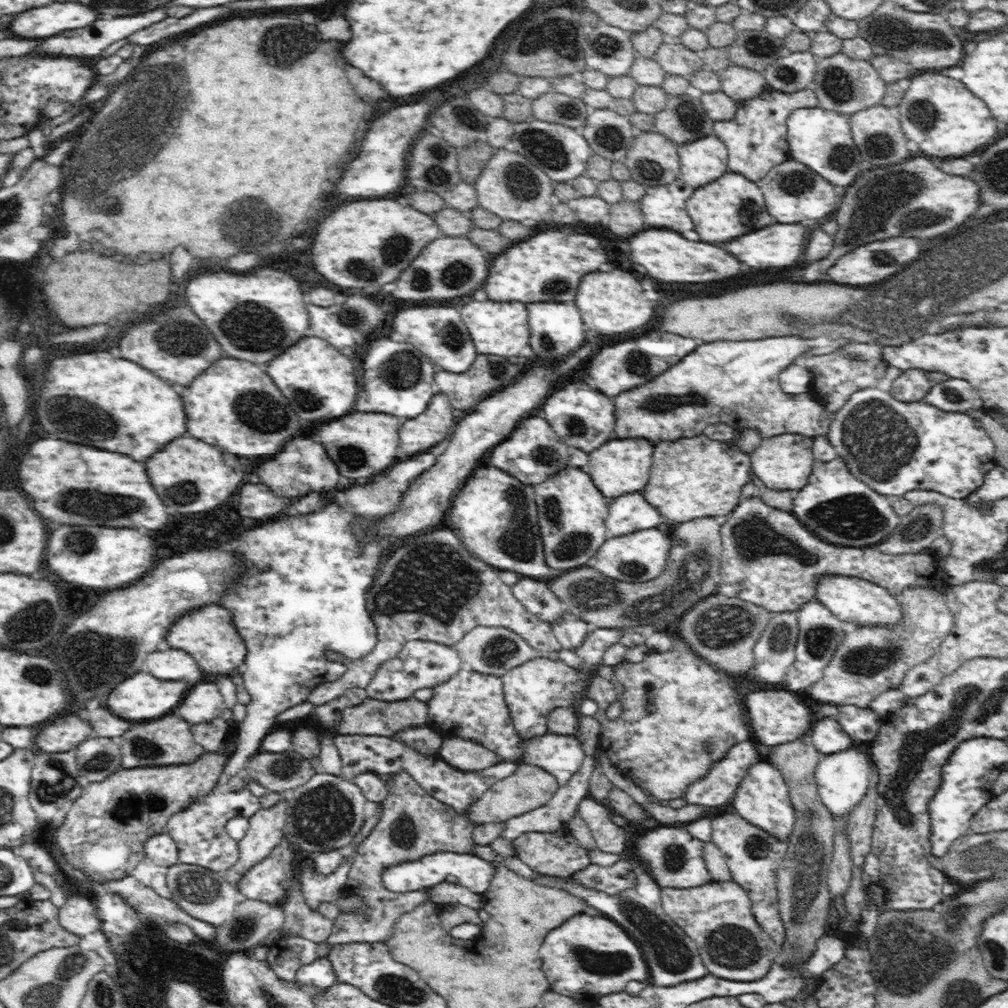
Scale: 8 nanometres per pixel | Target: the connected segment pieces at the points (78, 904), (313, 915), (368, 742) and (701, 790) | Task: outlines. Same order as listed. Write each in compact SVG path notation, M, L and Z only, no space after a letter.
M68 886L65 892L65 902L58 907L58 920L61 928L80 937L95 930L101 930L100 920L91 902L92 897L74 894Z
M296 876L288 878L288 883L290 888L286 890L287 903L283 906L285 921L280 938L286 938L288 934L297 934L316 944L326 943L333 929L333 921L318 913L317 910L310 909L308 904L304 903L300 882Z
M333 735L332 740L342 761L342 777L350 780L363 773L392 775L406 771L430 795L450 806L458 814L469 814L469 808L499 780L511 776L519 764L502 761L480 771L460 771L435 755L423 755L416 749L394 741L393 737L374 735Z
M750 740L730 746L726 755L714 762L698 781L686 786L682 796L686 805L720 807L728 803L750 767L763 758Z

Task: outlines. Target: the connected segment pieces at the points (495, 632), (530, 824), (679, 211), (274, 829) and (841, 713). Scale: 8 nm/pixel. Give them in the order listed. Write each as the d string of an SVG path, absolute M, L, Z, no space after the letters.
M478 626L470 630L460 641L453 645L459 657L472 670L482 674L493 674L501 677L508 670L524 664L538 656L535 651L520 635L509 629Z
M586 755L578 772L574 773L575 775L562 788L556 790L554 796L546 804L514 818L509 818L504 824L500 837L512 841L521 834L524 834L524 832L556 832L562 824L566 825L568 820L574 816L574 811L579 803L584 797L588 796L588 781L592 772L596 770L597 764L600 764L600 762L596 756Z
M681 177L670 184L647 187L638 201L642 219L652 228L670 228L686 240L698 242L693 220L685 209L686 200L692 195L693 189Z
M278 798L278 800L274 802L274 806L254 813L249 817L250 828L248 832L246 832L246 836L244 836L242 840L237 841L240 851L239 861L226 871L226 880L230 881L234 887L236 882L242 878L242 874L244 874L250 866L254 866L258 860L266 858L266 856L272 852L272 849L284 838L283 828L286 826L287 804L288 800L285 798L282 798L282 800Z
M836 706L836 720L846 734L862 742L873 741L882 723L882 718L868 707Z

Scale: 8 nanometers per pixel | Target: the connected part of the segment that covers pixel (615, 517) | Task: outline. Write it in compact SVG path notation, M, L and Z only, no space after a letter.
M644 492L627 493L609 500L605 521L608 537L622 537L634 530L666 528L662 515L644 499Z

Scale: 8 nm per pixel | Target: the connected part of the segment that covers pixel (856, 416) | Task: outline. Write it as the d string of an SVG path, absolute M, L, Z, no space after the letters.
M866 388L866 390L858 390L858 393L852 394L845 406L837 410L833 417L834 420L830 423L825 436L830 441L830 444L834 445L837 456L843 458L847 468L850 469L854 477L858 478L858 481L866 483L870 489L890 499L904 498L906 494L914 492L914 490L933 491L952 499L966 499L969 498L972 492L978 490L979 486L982 486L982 482L986 482L986 473L997 464L995 460L995 446L992 439L984 429L974 425L974 419L964 413L946 412L924 401L902 402L892 397L890 393Z

